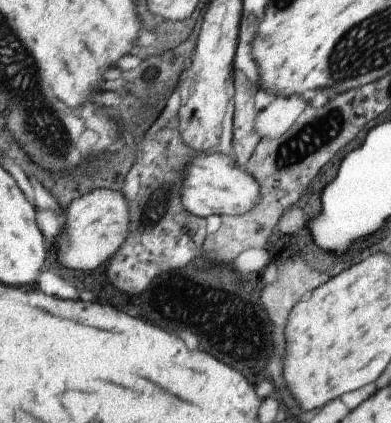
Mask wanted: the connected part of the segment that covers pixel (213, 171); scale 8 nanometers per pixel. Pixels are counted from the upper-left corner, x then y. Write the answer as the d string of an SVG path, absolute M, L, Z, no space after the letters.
M201 153L185 166L180 199L188 213L196 217L211 214L238 215L252 209L259 200L260 186L255 178L235 164L233 156Z

